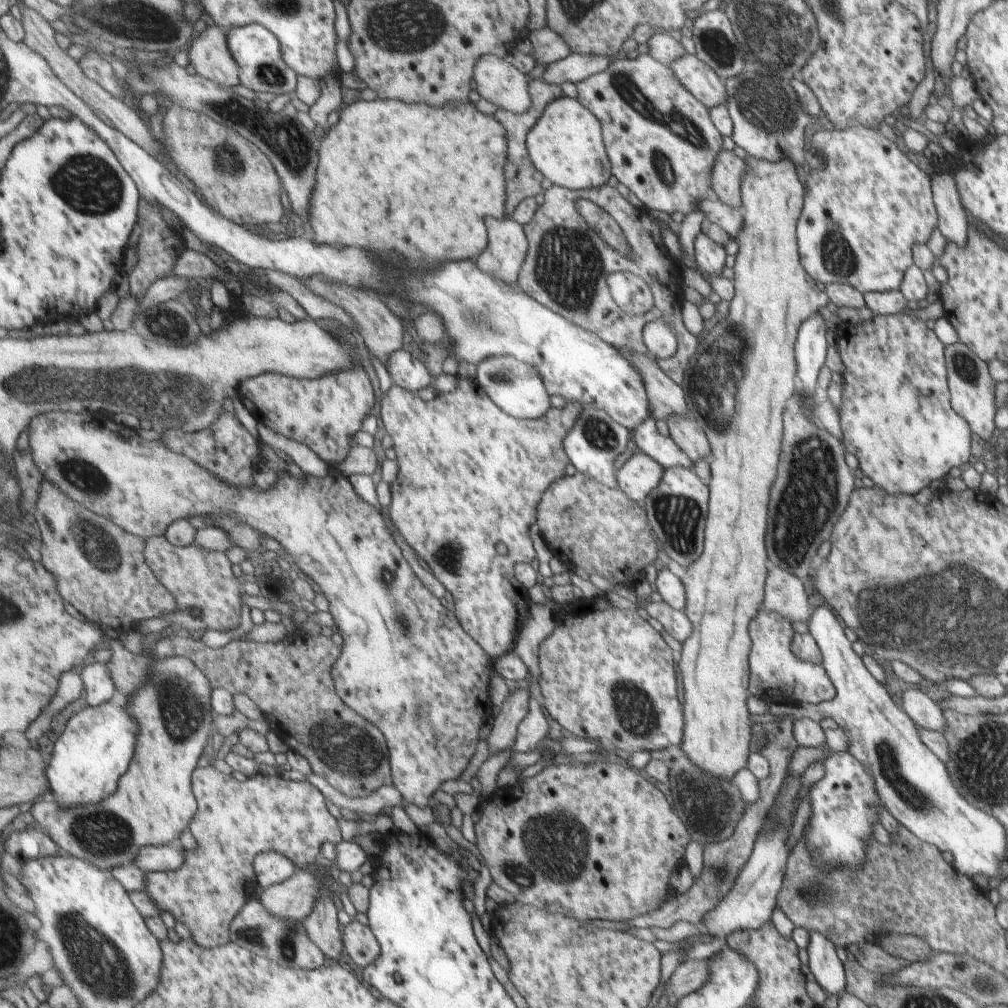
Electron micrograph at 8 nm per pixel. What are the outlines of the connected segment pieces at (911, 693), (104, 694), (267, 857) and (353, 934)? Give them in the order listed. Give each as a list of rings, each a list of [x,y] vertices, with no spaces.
[[[911,688],[902,692],[901,708],[919,728],[941,732],[945,726],[945,716],[942,709],[927,695]]]
[[[88,661],[80,667],[85,686],[86,702],[90,706],[99,706],[109,702],[117,690],[112,672],[105,663]]]
[[[275,851],[261,853],[255,858],[254,869],[260,890],[284,883],[297,872],[294,862]]]
[[[353,920],[343,928],[345,952],[361,969],[371,965],[380,953],[380,945],[376,941],[372,929]]]

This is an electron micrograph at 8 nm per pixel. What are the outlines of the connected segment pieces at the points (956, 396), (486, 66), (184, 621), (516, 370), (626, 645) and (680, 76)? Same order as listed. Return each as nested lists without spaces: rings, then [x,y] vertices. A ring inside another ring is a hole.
[[[954,343],[945,346],[945,368],[947,368],[947,387],[951,396],[952,410],[959,414],[968,423],[973,435],[979,436],[981,442],[993,430],[993,386],[995,381],[989,378],[987,364],[979,359],[963,343]]]
[[[483,56],[472,72],[479,97],[512,114],[525,113],[531,105],[525,77],[503,58]]]
[[[165,535],[154,536],[146,539],[144,555],[146,556],[149,566],[155,571],[162,583],[172,592],[175,597],[177,608],[169,614],[165,614],[165,620],[169,621],[168,631],[193,631],[203,633],[211,631],[233,631],[241,622],[241,606],[243,606],[243,586],[242,577],[235,576],[233,564],[227,558],[225,552],[212,551],[203,548],[195,543],[192,545],[179,546],[174,545]],[[199,610],[199,616],[193,612]]]
[[[511,355],[485,357],[476,366],[474,381],[502,411],[518,419],[536,419],[547,413],[549,394],[540,374],[527,363]]]
[[[605,598],[574,600],[555,613],[553,632],[540,642],[537,660],[541,708],[573,736],[597,743],[603,739],[629,753],[679,744],[684,729],[671,650],[635,612],[613,608]]]
[[[685,53],[668,65],[673,74],[677,74],[677,82],[681,82],[700,102],[713,108],[719,104],[726,104],[727,93],[723,78],[709,66],[705,66],[697,56]]]

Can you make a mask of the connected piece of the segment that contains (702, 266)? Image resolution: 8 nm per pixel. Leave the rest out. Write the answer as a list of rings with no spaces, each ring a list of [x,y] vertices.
[[[699,233],[693,240],[695,268],[699,274],[719,275],[725,266],[725,252],[721,245],[711,241],[707,235]]]

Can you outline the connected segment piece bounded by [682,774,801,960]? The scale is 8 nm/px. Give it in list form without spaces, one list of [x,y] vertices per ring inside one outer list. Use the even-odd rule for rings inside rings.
[[[787,776],[782,781],[782,787],[776,793],[771,812],[767,814],[767,822],[764,822],[763,830],[759,832],[754,841],[754,846],[749,856],[749,860],[743,864],[741,872],[737,874],[731,890],[727,896],[719,900],[715,908],[707,910],[701,918],[701,922],[696,925],[698,932],[708,934],[712,938],[709,943],[704,944],[695,940],[687,945],[682,952],[683,958],[703,960],[711,957],[716,952],[727,948],[725,938],[733,931],[737,930],[757,930],[771,921],[771,914],[775,907],[775,900],[780,888],[780,883],[785,869],[787,856],[790,854],[787,848],[787,834],[792,823],[791,812],[795,810],[797,794],[801,788],[800,776]]]

